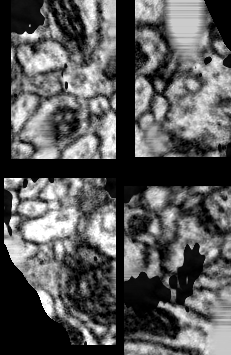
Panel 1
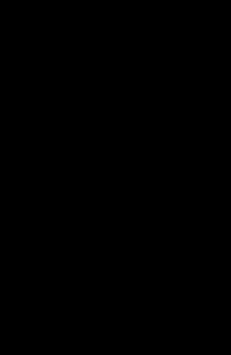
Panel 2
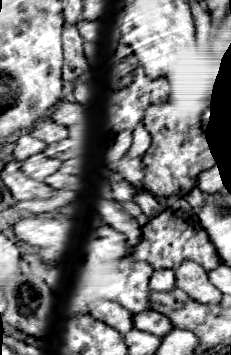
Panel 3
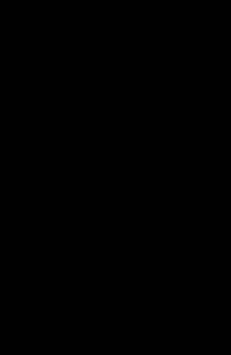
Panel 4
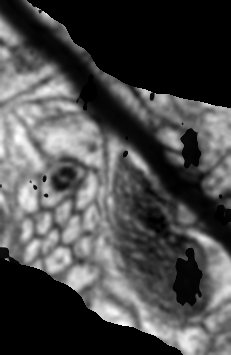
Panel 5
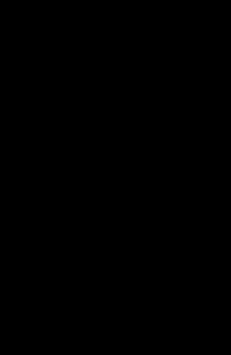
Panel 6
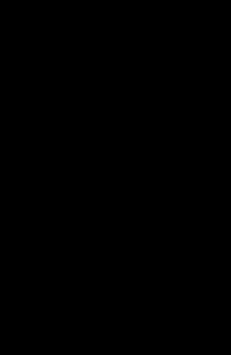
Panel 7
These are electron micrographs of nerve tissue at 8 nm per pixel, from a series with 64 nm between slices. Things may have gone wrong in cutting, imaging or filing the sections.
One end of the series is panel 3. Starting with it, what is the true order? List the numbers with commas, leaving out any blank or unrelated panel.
3, 1, 5

